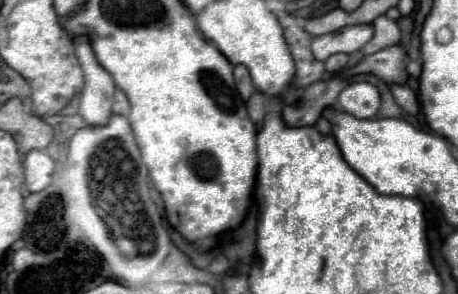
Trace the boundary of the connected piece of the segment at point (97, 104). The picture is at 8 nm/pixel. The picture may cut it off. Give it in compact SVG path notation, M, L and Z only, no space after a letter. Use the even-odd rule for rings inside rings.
M86 35L74 37L72 41L84 73L84 87L80 95L80 115L88 125L106 125L112 115L112 99L116 91L114 79L98 63L92 51L90 39Z

